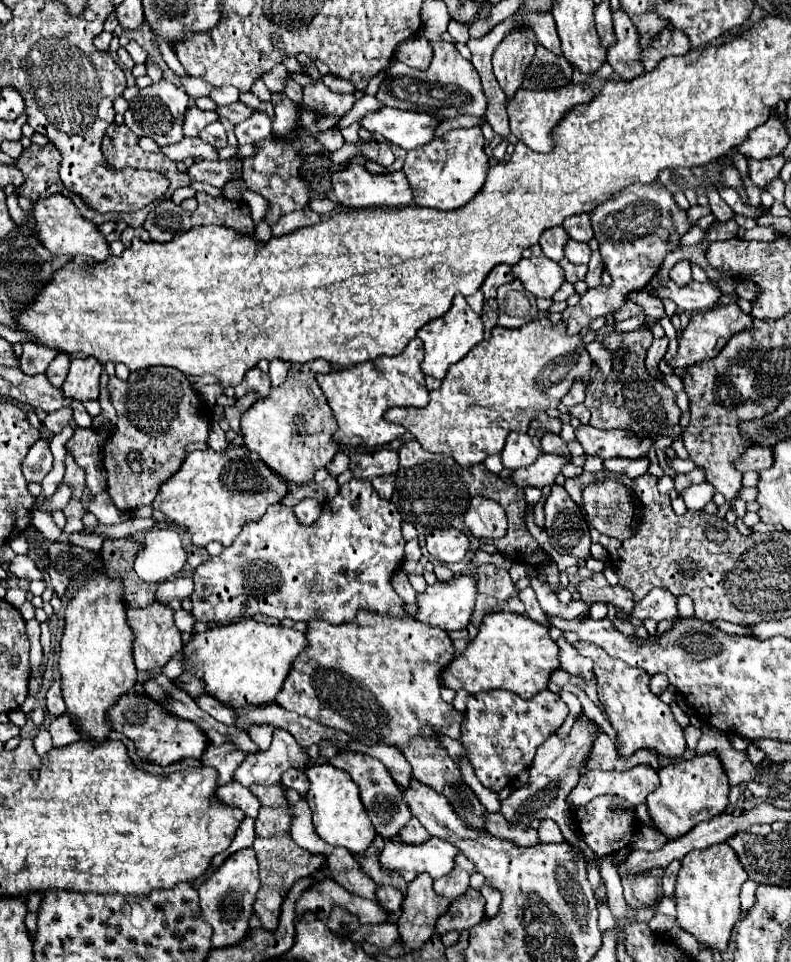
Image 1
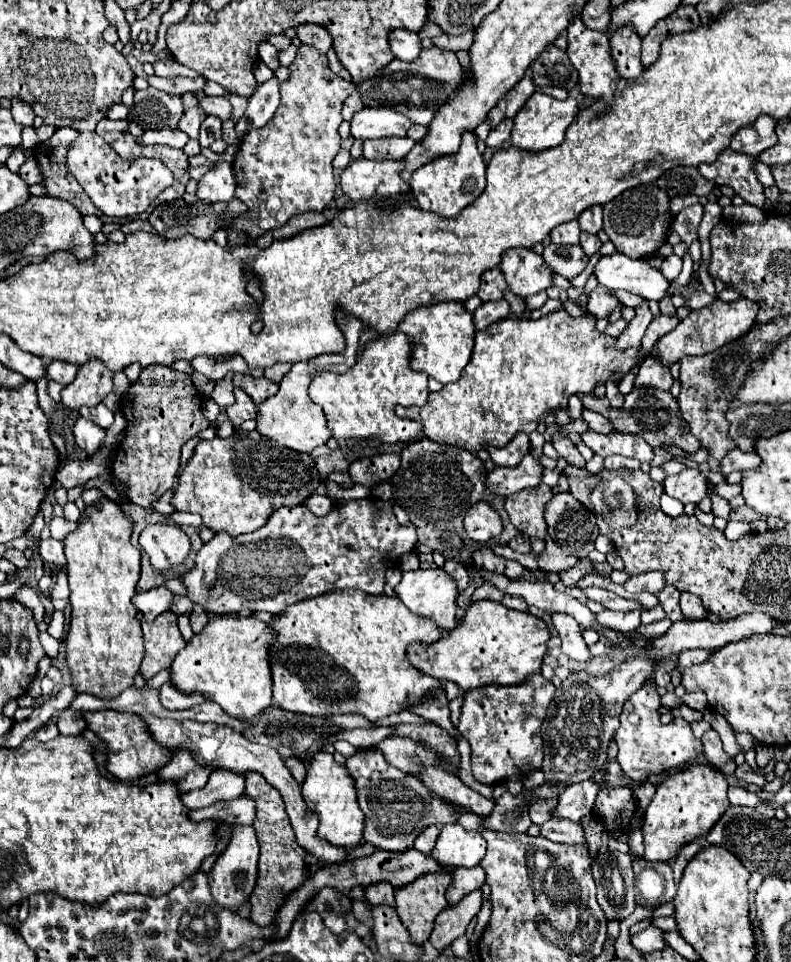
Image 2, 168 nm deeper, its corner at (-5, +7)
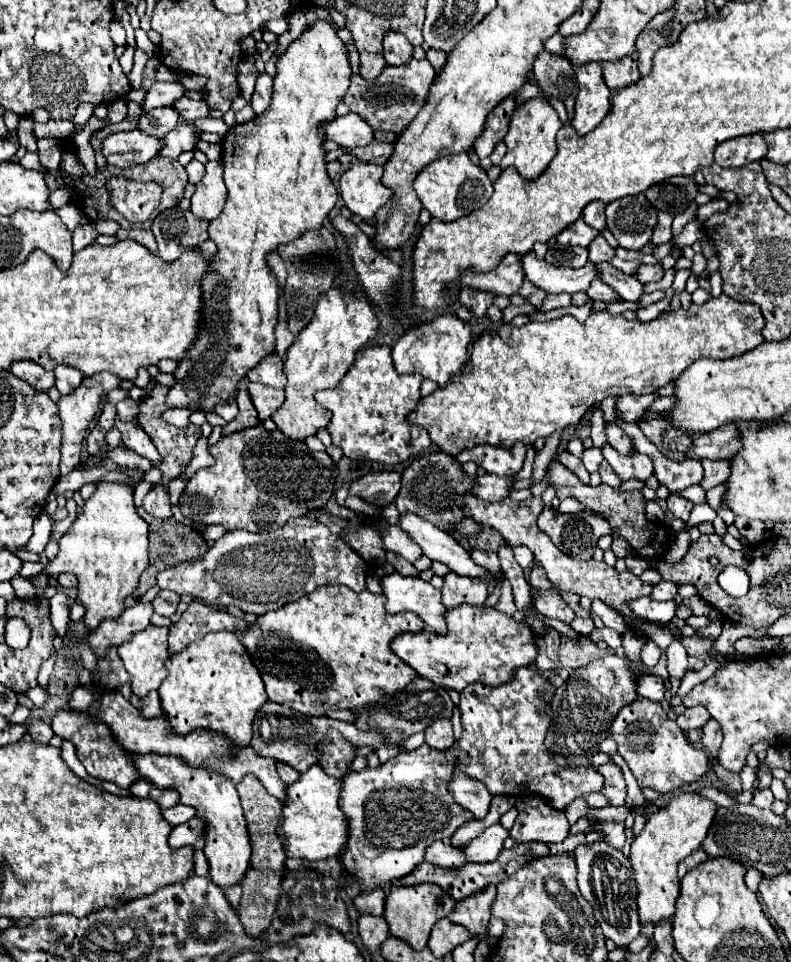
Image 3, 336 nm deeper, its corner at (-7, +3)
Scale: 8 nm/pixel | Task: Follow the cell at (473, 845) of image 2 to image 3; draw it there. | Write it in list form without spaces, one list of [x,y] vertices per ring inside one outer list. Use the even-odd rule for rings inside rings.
[[[491,825],[489,829],[485,829],[485,833],[481,837],[471,841],[463,849],[463,853],[471,863],[495,861],[499,857],[499,853],[503,851],[503,843],[507,837],[509,837],[509,831],[503,825]]]

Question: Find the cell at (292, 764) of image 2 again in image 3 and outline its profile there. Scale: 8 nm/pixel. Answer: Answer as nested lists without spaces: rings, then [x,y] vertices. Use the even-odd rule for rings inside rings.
[[[279,763],[277,765],[277,773],[279,773],[281,781],[285,781],[285,785],[291,785],[291,783],[295,783],[299,779],[299,773],[293,767],[285,765],[285,763]]]

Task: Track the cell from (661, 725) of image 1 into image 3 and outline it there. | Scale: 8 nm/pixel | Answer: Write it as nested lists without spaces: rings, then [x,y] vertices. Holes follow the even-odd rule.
[[[643,697],[621,709],[609,729],[609,735],[615,739],[617,751],[635,775],[639,787],[651,787],[659,793],[671,793],[681,785],[699,781],[709,769],[707,755],[689,745],[683,729],[665,715],[659,703],[645,701]]]

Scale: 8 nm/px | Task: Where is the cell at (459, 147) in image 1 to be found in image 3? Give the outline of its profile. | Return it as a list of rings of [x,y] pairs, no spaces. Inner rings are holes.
[[[459,153],[459,155],[445,155],[439,157],[437,161],[429,163],[413,181],[413,189],[419,197],[419,201],[423,203],[423,207],[431,213],[431,217],[439,219],[439,221],[455,221],[461,217],[471,215],[473,211],[481,209],[491,193],[493,193],[493,185],[487,177],[487,173],[473,165],[467,157],[467,153]]]

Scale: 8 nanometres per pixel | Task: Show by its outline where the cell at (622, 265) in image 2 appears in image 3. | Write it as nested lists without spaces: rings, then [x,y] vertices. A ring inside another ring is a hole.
[[[533,251],[519,257],[521,267],[525,269],[525,277],[545,293],[577,293],[587,291],[589,283],[599,277],[593,263],[585,267],[555,267],[537,257]]]

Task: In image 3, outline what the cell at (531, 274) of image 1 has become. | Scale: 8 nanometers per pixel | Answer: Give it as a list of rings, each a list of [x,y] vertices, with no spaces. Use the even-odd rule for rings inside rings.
[[[505,255],[499,265],[489,271],[489,273],[475,273],[475,271],[465,271],[459,279],[459,285],[463,287],[475,287],[475,289],[485,289],[495,295],[513,295],[521,287],[525,279],[525,273],[519,263],[519,255]]]

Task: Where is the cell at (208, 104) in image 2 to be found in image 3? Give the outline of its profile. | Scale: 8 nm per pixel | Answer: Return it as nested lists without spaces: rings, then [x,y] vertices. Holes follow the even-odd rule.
[[[181,97],[179,101],[175,101],[171,105],[183,119],[187,121],[195,121],[195,119],[201,119],[201,117],[207,117],[209,115],[209,107],[205,101],[193,101],[189,97]]]

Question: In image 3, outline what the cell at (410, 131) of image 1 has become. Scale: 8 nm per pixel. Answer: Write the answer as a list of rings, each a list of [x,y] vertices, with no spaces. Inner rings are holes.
[[[355,113],[325,121],[325,125],[321,125],[321,131],[327,139],[335,141],[341,147],[365,147],[373,141],[373,129]]]

